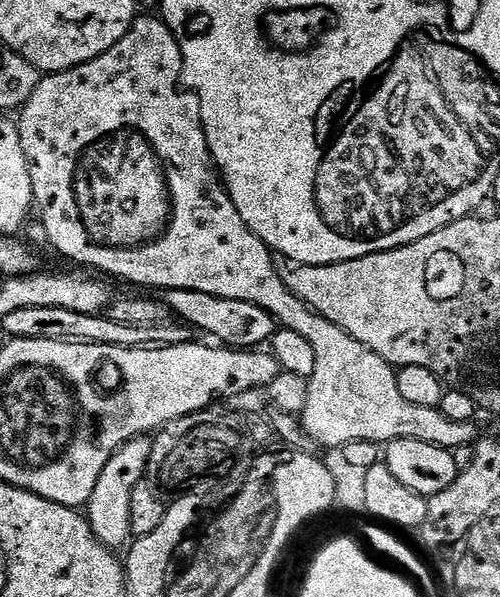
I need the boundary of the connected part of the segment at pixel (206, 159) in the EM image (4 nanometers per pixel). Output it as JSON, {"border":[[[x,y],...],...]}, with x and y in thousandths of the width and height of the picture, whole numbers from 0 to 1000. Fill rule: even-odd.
{"border":[[[276,28],[268,32],[258,54],[220,85],[190,95],[190,102],[174,102],[166,109],[144,112],[140,119],[92,124],[40,188],[42,241],[50,251],[50,261],[58,271],[58,288],[66,298],[70,347],[76,355],[82,352],[82,374],[90,379],[90,394],[98,399],[100,410],[118,425],[132,427],[146,441],[164,441],[170,447],[212,454],[214,459],[228,461],[234,467],[252,467],[254,472],[276,474],[282,481],[322,481],[320,484],[330,487],[366,484],[368,487],[422,491],[422,497],[460,501],[462,504],[502,504],[502,511],[518,511],[518,518],[534,518],[534,524],[542,524],[556,543],[566,544],[568,553],[606,558],[606,564],[614,564],[614,571],[622,571],[622,578],[630,585],[630,625],[616,637],[614,678],[604,685],[598,704],[616,734],[626,742],[634,740],[642,749],[680,752],[692,749],[702,739],[742,739],[756,745],[768,745],[786,735],[854,739],[862,745],[878,745],[902,757],[914,749],[940,747],[950,735],[946,709],[900,705],[896,698],[886,698],[886,692],[874,682],[822,678],[822,672],[806,672],[794,643],[794,621],[782,610],[766,605],[766,598],[758,598],[742,585],[734,585],[734,578],[710,571],[710,564],[702,564],[692,554],[678,551],[662,538],[646,533],[644,528],[632,528],[580,482],[580,489],[570,482],[570,474],[562,469],[552,444],[546,442],[548,422],[540,420],[538,412],[490,375],[486,363],[478,363],[478,350],[470,350],[458,322],[452,320],[450,308],[442,303],[434,275],[426,271],[426,260],[414,243],[414,229],[402,201],[402,173],[392,157],[374,151],[372,141],[366,137],[370,124],[366,89],[328,30],[312,30]]]}

